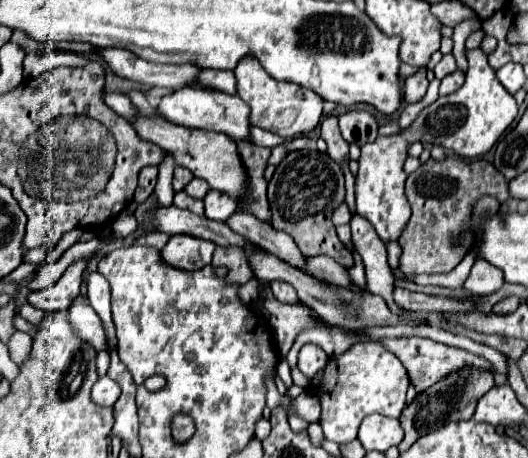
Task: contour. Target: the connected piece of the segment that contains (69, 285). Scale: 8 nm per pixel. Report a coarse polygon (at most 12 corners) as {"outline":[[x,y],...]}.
{"outline":[[86,261],[72,263],[60,281],[32,291],[28,303],[62,311],[80,293]]}

